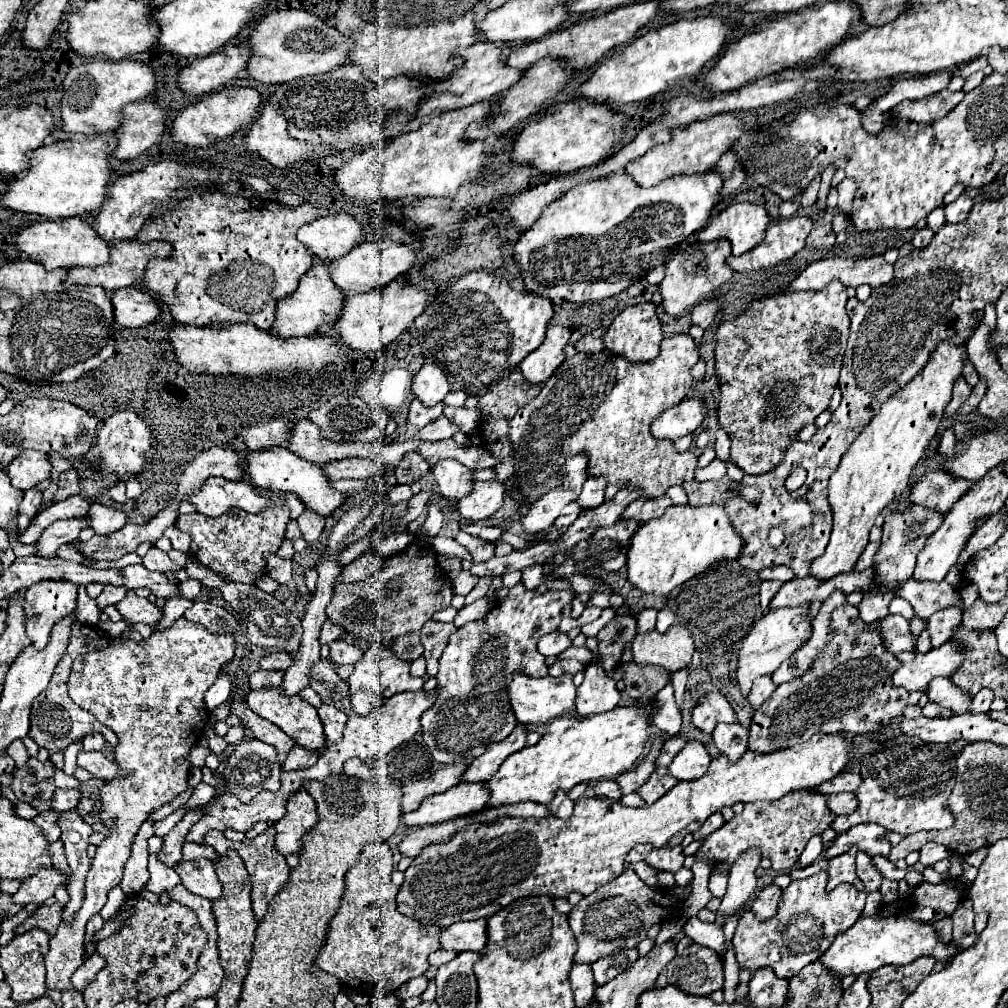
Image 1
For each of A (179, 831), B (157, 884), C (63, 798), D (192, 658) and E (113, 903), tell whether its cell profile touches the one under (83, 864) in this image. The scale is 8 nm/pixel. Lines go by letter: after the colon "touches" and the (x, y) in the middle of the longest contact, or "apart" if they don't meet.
A: apart
B: apart
C: touches (68, 809)
D: touches (83, 894)
E: apart

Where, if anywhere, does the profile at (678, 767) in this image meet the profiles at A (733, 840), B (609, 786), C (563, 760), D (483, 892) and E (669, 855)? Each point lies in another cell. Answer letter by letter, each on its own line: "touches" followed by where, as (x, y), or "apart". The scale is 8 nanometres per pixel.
A: apart
B: apart
C: apart
D: touches (698, 777)
E: apart

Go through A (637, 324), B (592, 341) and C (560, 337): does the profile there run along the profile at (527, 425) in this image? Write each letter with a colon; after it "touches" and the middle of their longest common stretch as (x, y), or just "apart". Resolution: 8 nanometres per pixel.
A: touches (635, 362)
B: touches (588, 352)
C: touches (553, 372)

